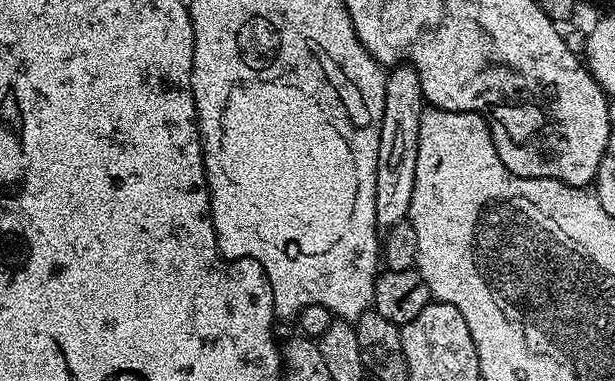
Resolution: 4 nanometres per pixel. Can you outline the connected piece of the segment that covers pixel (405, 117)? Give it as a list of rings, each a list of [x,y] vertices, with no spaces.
[[[405,63],[387,70],[384,78],[386,99],[380,124],[378,143],[378,171],[374,191],[374,215],[377,226],[387,231],[394,223],[405,220],[414,199],[414,171],[418,163],[418,131],[426,102],[422,95],[422,83],[411,65]]]

